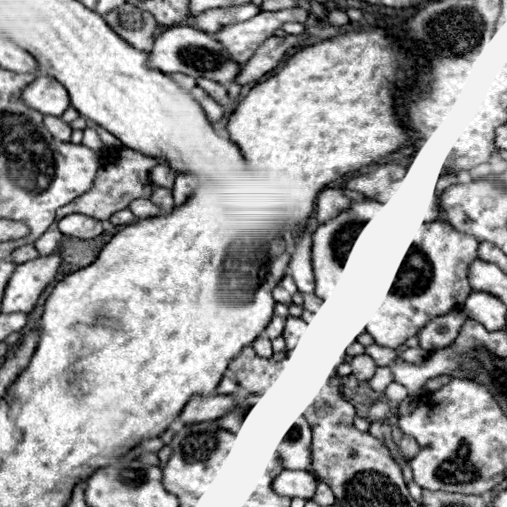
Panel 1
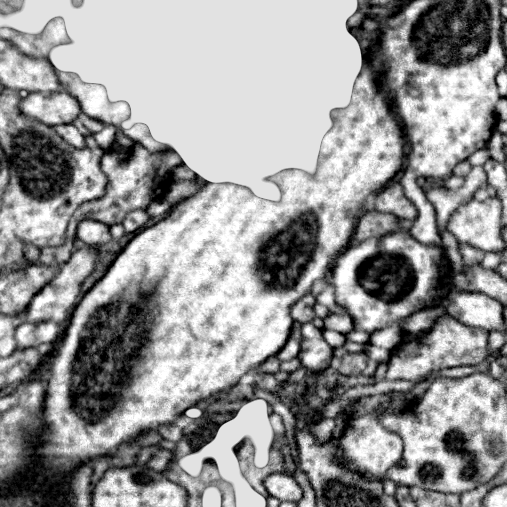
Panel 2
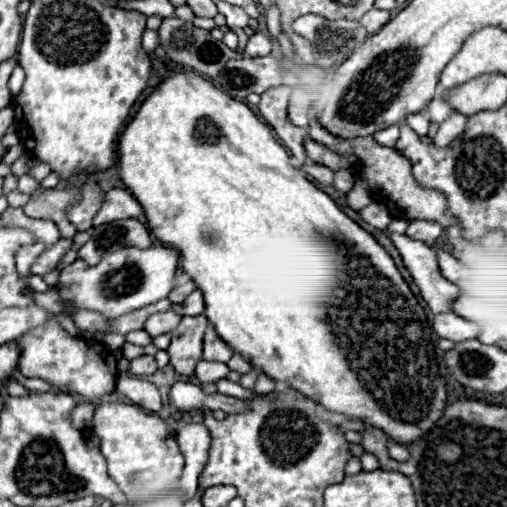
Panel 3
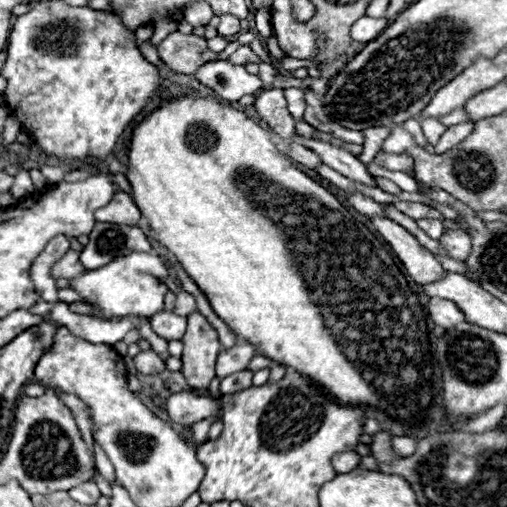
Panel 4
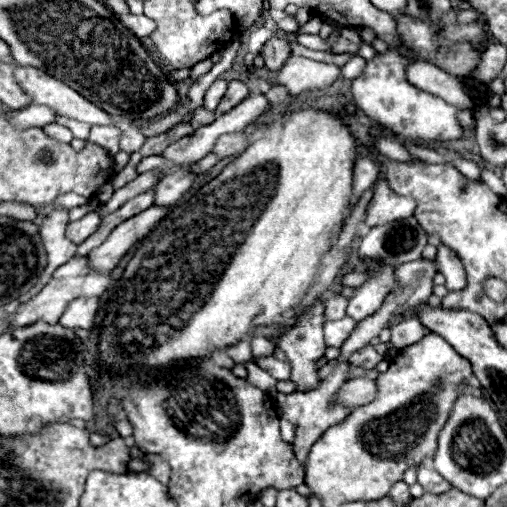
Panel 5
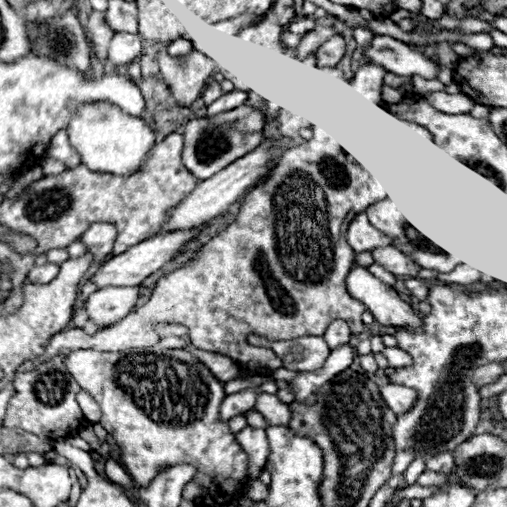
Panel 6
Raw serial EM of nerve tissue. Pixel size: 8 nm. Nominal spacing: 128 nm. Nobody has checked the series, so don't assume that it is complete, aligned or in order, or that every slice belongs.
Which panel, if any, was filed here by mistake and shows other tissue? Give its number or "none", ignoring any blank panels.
none

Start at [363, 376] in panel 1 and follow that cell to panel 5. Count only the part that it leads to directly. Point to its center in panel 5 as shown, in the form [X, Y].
[367, 358]

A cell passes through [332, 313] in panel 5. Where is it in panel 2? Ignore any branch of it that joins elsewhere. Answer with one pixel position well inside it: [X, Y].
[304, 310]

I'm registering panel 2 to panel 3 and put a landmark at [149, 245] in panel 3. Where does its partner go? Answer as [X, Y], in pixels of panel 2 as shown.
[357, 248]

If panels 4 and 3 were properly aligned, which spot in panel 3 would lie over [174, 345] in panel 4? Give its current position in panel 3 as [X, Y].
[165, 342]

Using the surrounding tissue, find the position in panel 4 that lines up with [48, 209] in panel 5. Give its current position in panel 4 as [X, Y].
[464, 214]

